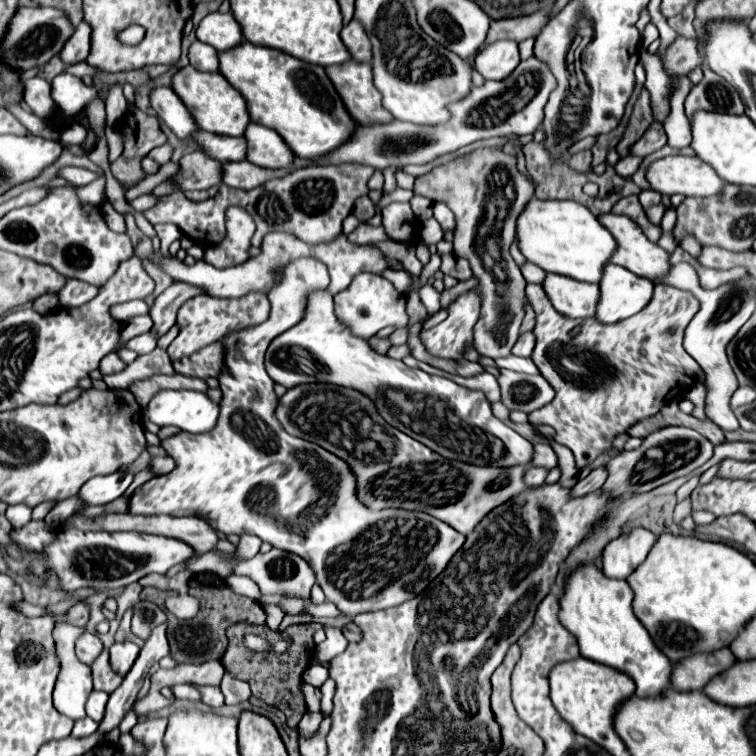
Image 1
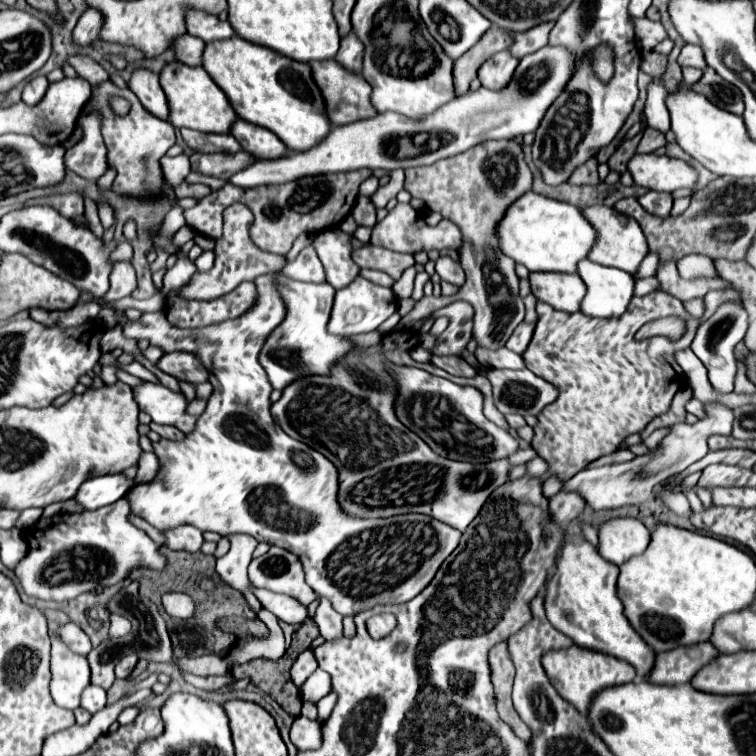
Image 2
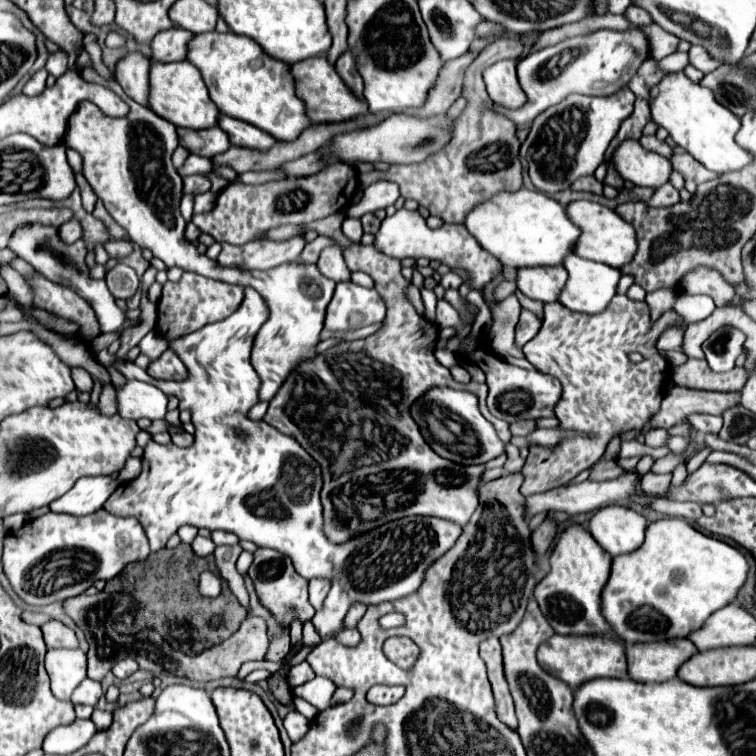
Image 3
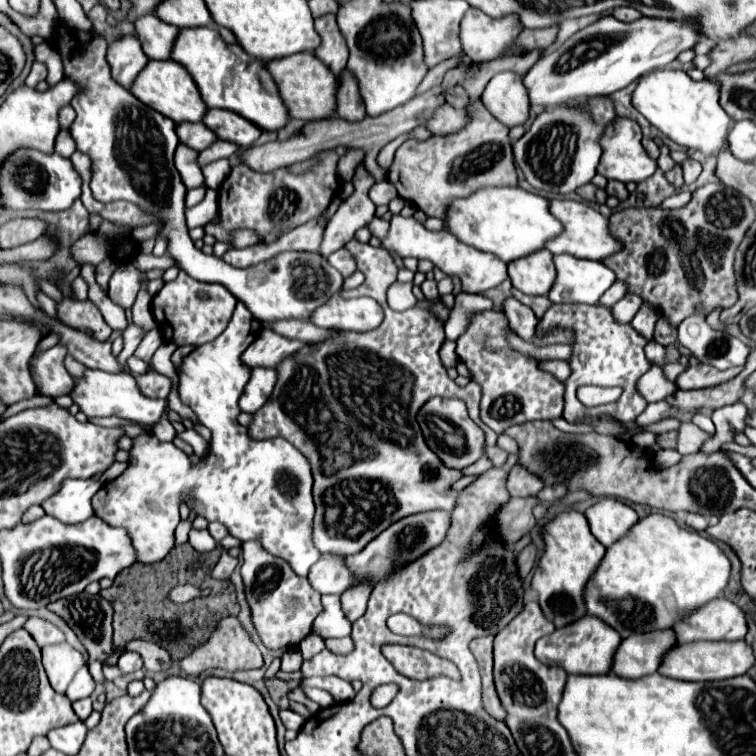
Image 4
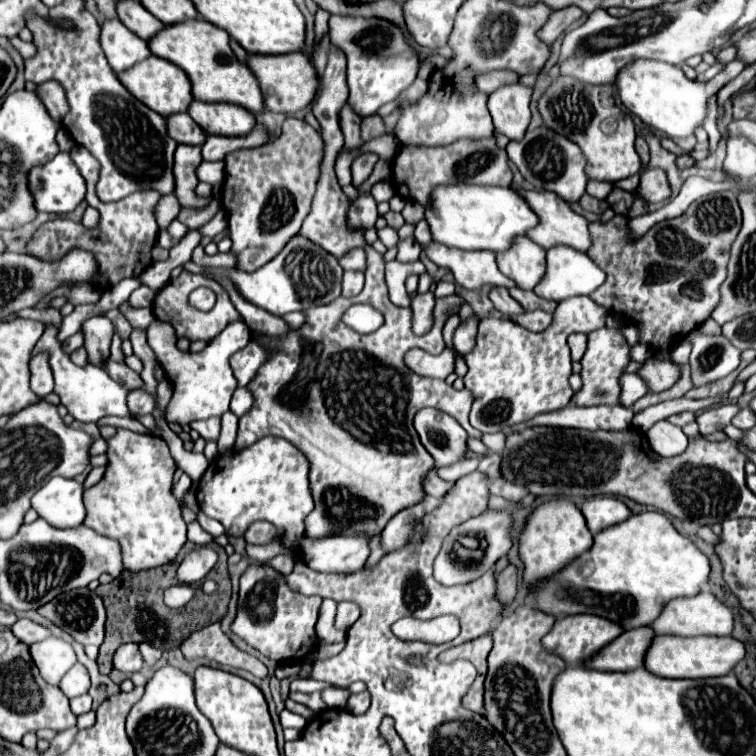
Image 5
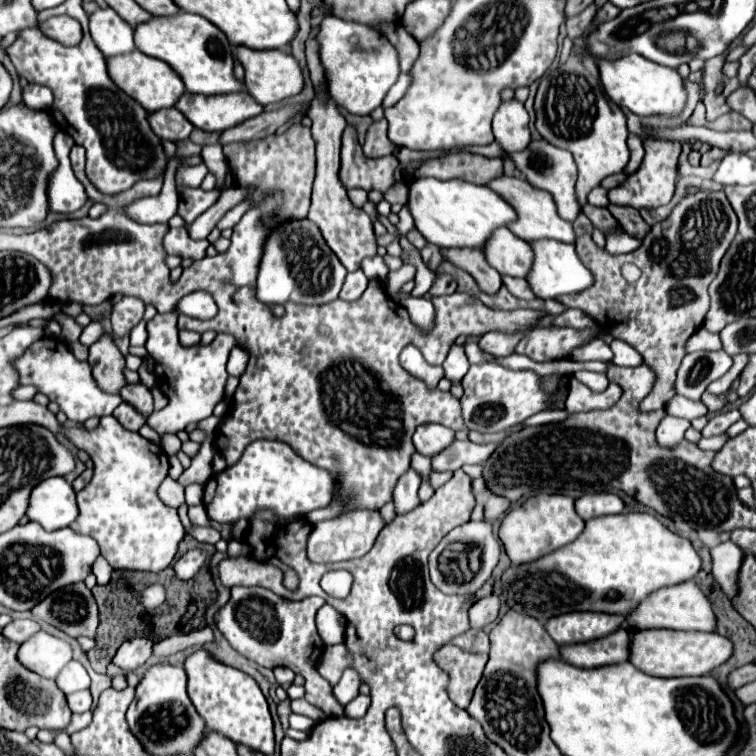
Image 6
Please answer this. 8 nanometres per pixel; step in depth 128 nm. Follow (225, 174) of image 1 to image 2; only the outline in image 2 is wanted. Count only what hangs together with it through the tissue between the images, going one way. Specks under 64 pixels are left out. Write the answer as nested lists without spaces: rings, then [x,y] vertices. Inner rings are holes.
[[[544,46],[520,60],[512,80],[502,90],[490,90],[484,86],[470,90],[436,108],[424,122],[408,120],[396,112],[386,112],[346,126],[334,126],[328,134],[328,140],[324,140],[320,148],[312,148],[312,152],[304,154],[296,152],[292,156],[284,156],[284,160],[256,160],[244,170],[236,172],[230,182],[240,188],[256,188],[264,184],[292,182],[302,176],[348,172],[360,168],[396,170],[428,166],[440,158],[466,152],[486,140],[510,140],[528,132],[536,132],[552,100],[556,100],[556,96],[560,96],[564,90],[564,84],[568,84],[568,76],[572,76],[572,64],[574,56],[568,50]]]

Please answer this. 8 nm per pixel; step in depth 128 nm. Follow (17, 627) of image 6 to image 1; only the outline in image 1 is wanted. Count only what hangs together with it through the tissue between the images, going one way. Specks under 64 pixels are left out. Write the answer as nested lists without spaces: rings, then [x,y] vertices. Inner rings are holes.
[[[86,632],[86,636],[82,636],[78,642],[76,642],[76,656],[80,662],[84,662],[86,666],[90,666],[104,650],[104,644],[102,640],[98,638],[98,634],[90,634]]]

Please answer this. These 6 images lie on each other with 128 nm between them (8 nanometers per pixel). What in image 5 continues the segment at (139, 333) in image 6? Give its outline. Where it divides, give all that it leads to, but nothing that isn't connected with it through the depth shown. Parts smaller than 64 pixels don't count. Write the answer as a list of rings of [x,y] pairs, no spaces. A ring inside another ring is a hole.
[[[130,302],[120,304],[120,312],[128,318],[132,326],[138,326],[138,328],[148,328],[150,322],[154,320],[154,314],[150,308],[134,308],[130,306]]]

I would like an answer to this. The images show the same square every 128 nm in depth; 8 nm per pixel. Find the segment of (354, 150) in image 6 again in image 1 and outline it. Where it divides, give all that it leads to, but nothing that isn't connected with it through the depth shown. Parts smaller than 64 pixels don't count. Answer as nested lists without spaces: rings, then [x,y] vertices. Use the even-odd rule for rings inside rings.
[[[352,20],[342,28],[342,42],[352,52],[352,58],[356,62],[370,62],[372,60],[372,44],[364,30],[364,26],[358,20]]]

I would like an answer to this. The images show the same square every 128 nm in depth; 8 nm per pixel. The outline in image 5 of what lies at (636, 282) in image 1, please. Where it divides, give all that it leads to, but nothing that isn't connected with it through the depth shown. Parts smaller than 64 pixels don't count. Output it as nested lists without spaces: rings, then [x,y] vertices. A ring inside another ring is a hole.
[[[568,246],[550,248],[546,260],[546,278],[534,290],[540,298],[562,302],[574,296],[590,296],[606,280],[606,274],[590,260],[588,254],[576,252]]]

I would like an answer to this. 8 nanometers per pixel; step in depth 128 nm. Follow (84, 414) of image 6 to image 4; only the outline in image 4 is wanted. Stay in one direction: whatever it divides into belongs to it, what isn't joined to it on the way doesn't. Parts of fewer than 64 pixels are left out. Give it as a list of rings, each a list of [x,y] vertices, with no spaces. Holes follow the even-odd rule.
[[[36,292],[36,300],[40,304],[40,308],[48,314],[48,316],[54,316],[56,318],[56,302],[52,298],[48,298],[44,292]],[[86,370],[82,380],[74,380],[74,390],[70,396],[88,418],[118,416],[124,420],[140,422],[140,424],[156,424],[162,418],[164,406],[166,406],[166,400],[144,396],[140,392],[134,376],[126,374],[126,372],[110,374],[110,372],[102,372],[102,370]]]

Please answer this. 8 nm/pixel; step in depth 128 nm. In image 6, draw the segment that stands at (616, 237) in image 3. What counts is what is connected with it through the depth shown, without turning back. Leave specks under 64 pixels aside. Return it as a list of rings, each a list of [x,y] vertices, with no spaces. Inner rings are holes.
[[[502,176],[500,180],[492,180],[492,184],[488,184],[494,192],[500,192],[500,196],[504,196],[512,208],[516,208],[520,220],[516,220],[516,224],[508,224],[508,228],[520,236],[526,242],[534,242],[534,240],[542,240],[542,238],[552,238],[552,240],[560,240],[566,244],[574,244],[576,242],[576,234],[574,234],[574,226],[560,218],[558,210],[556,210],[556,202],[552,198],[550,192],[538,190],[532,184],[528,184],[522,178],[510,178],[510,176]]]

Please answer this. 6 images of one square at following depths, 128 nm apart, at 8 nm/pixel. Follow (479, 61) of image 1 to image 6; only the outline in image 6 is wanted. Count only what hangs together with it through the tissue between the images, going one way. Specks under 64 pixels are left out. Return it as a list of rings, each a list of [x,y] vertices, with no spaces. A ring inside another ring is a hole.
[[[516,98],[506,100],[498,106],[492,122],[494,138],[500,142],[504,152],[516,152],[528,146],[530,130],[528,130],[528,112],[524,104]]]

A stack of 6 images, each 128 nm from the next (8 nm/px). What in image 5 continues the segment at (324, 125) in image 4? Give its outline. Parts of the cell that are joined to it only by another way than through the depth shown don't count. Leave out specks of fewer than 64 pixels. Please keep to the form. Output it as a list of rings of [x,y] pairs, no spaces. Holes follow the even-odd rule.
[[[374,114],[374,116],[366,116],[362,120],[362,140],[368,142],[372,138],[380,138],[380,136],[386,136],[388,130],[386,130],[386,124],[382,120],[382,116]]]

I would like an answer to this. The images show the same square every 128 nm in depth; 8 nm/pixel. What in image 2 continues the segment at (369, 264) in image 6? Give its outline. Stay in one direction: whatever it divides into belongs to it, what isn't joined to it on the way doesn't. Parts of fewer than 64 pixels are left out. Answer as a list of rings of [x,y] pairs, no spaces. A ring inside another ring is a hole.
[[[330,228],[320,232],[312,242],[316,252],[320,252],[320,260],[326,270],[326,280],[330,280],[336,290],[346,288],[360,274],[360,266],[352,260],[350,240],[350,234],[342,232],[340,228]]]

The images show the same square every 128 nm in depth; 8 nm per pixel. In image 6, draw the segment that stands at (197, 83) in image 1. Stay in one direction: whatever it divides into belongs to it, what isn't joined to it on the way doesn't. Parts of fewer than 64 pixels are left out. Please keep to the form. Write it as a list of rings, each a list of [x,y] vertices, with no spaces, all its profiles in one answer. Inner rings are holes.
[[[138,50],[132,52],[132,56],[116,56],[116,60],[106,60],[106,64],[110,70],[108,74],[112,76],[112,80],[116,80],[116,86],[120,90],[128,92],[128,96],[138,100],[144,108],[148,108],[148,112],[176,106],[176,102],[186,92],[184,82],[166,62],[162,62],[158,58],[150,58]]]

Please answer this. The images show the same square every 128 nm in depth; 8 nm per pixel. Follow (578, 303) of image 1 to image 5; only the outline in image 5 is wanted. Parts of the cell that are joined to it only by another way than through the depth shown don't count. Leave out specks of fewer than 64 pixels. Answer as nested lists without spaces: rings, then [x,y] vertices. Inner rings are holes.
[[[530,238],[516,240],[516,248],[496,256],[502,274],[512,278],[518,288],[534,290],[546,274],[546,250]]]

